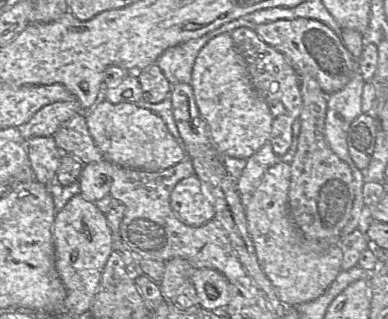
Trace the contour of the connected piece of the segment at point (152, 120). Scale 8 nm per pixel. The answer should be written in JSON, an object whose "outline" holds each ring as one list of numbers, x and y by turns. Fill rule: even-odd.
{"outline":[[103,99,89,111,82,112,86,112,86,123,95,145,105,159,116,166,161,171,188,157,186,149,174,139,163,119,135,103,112,104]]}

